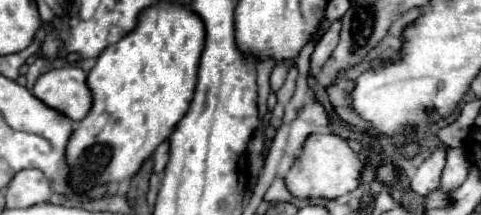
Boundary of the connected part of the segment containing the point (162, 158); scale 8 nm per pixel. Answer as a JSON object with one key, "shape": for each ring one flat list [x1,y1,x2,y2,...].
{"shape":[[168,141,158,145,158,149,154,151,152,159,154,159,154,173,162,173,166,163,168,163]]}

